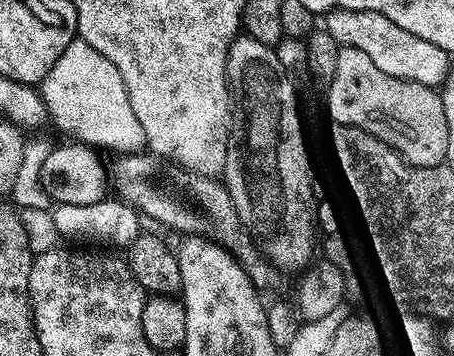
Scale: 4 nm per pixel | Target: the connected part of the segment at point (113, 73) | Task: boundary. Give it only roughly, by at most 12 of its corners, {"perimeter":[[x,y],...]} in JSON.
{"perimeter":[[72,42],[41,81],[51,123],[81,145],[145,145],[116,68]]}

